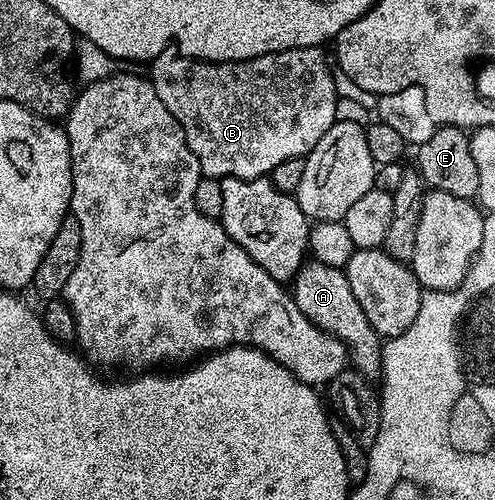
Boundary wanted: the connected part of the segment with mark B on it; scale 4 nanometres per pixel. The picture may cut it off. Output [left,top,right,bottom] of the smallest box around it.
[149,46,341,181]

